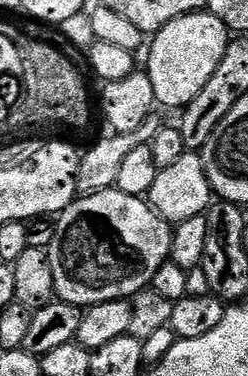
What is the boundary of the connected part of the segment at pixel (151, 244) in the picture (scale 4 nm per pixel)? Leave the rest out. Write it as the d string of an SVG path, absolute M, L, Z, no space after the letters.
M116 187L79 196L63 213L57 214L54 238L48 250L52 275L56 279L54 291L57 300L89 307L108 303L112 299L133 299L141 289L153 286L156 271L160 271L160 267L170 260L173 238L171 222L160 216L150 206L149 200L124 195L124 191Z

